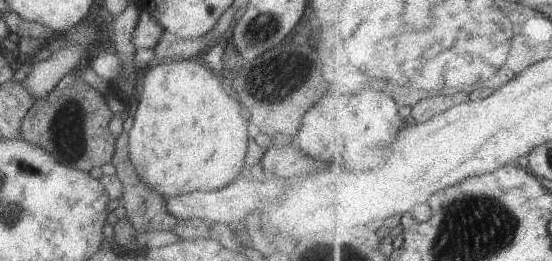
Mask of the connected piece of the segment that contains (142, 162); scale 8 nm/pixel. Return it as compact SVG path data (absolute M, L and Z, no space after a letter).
M198 58L192 59L176 59L175 61L167 60L163 62L155 62L146 67L145 78L143 78L143 90L141 90L141 98L137 106L135 118L133 119L133 127L128 132L129 141L128 148L130 153L130 160L139 178L143 180L145 186L151 186L153 190L157 190L161 197L165 196L179 196L185 192L194 191L211 191L225 188L235 179L241 176L241 170L245 166L245 156L247 156L248 147L248 125L249 117L240 104L240 102L233 98L233 95L228 90L227 82L221 80L219 74L213 72Z

